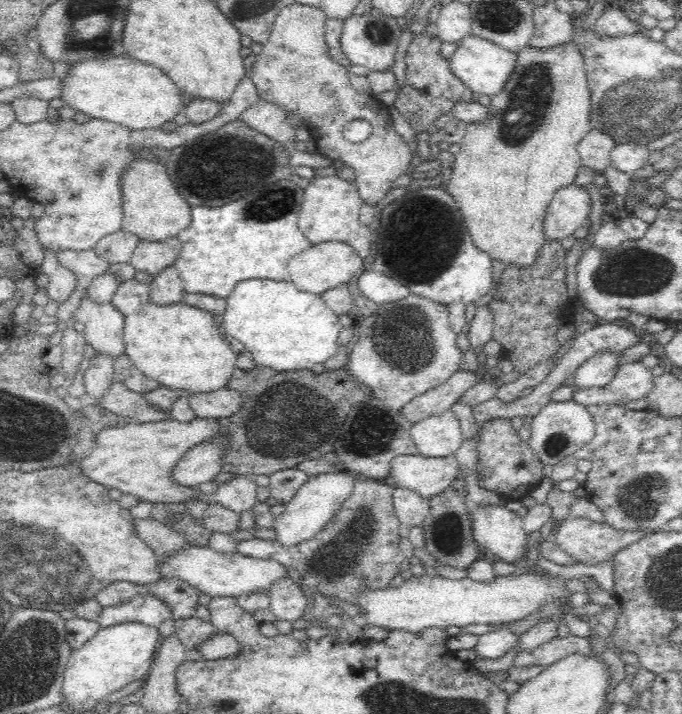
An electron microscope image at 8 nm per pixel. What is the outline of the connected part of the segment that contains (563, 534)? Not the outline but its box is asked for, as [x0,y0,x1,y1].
[552,515,647,566]

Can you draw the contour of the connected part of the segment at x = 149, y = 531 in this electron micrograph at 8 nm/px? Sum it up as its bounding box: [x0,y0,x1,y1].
[134,518,190,560]

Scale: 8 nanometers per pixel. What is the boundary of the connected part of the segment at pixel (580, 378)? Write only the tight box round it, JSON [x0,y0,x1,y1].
[573,351,618,389]

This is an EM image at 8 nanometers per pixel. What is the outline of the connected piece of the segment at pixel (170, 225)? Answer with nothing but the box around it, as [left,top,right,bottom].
[120,158,191,242]

